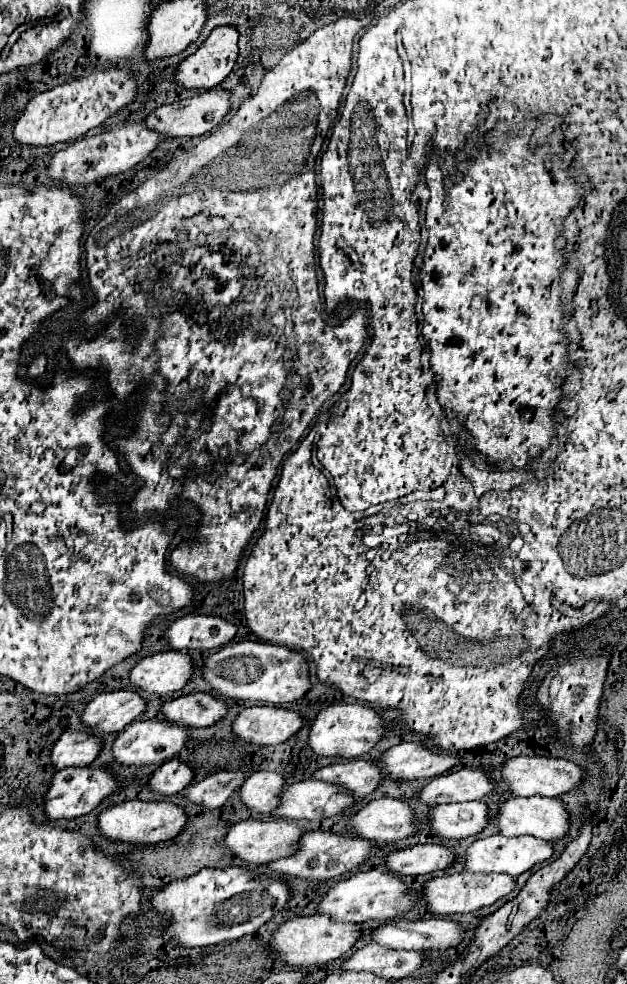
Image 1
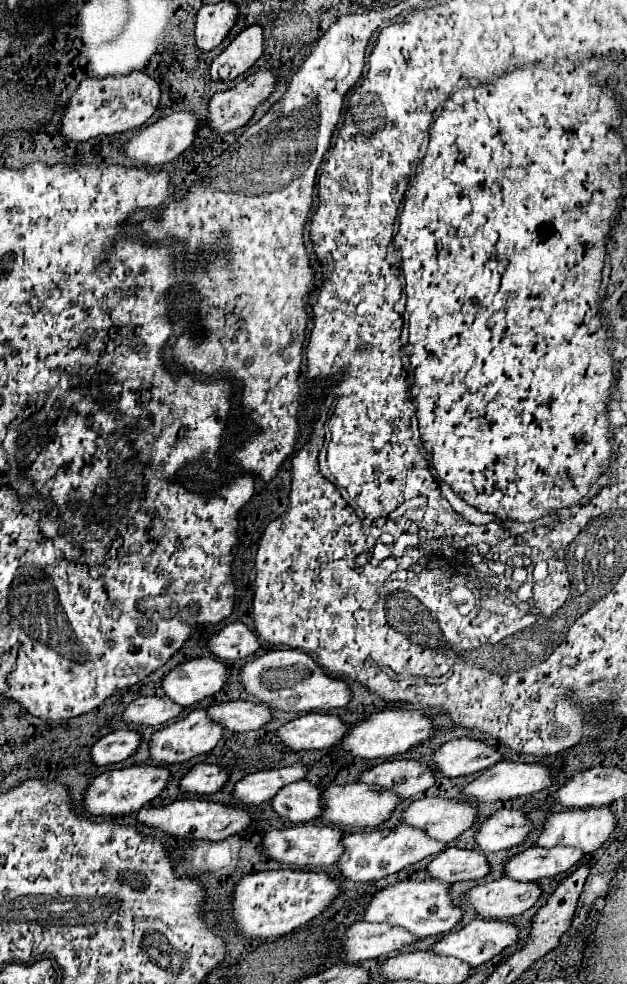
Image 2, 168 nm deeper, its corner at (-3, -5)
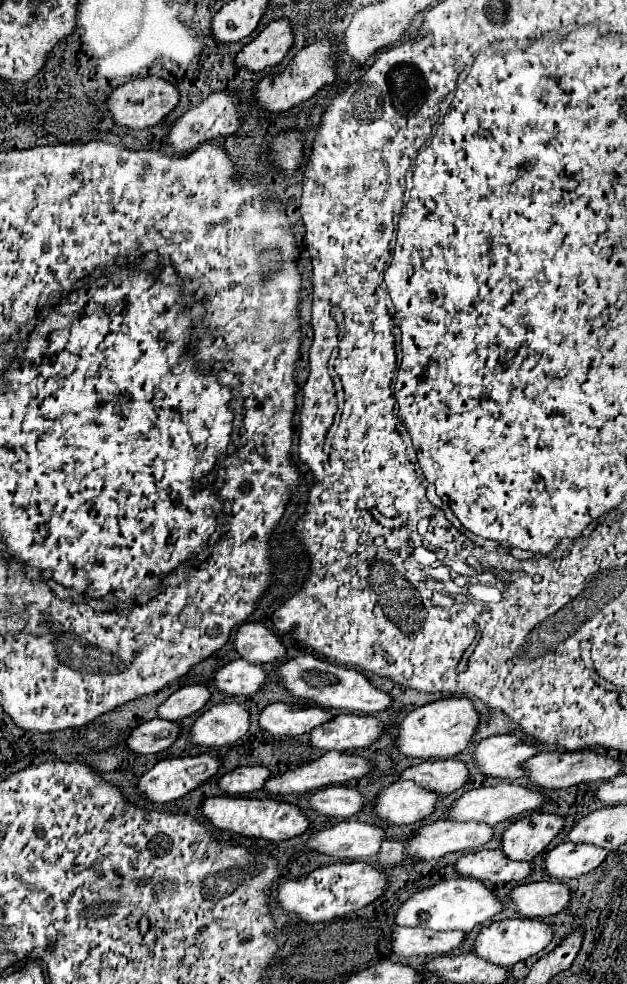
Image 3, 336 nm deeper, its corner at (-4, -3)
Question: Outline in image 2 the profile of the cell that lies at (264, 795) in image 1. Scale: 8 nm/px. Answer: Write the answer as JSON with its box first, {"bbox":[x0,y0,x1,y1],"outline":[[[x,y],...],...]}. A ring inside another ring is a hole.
{"bbox":[270,780,322,824],"outline":[[[308,780],[292,782],[292,786],[284,786],[274,798],[270,798],[270,808],[280,816],[294,824],[310,822],[320,812],[320,792],[322,788],[310,784]]]}

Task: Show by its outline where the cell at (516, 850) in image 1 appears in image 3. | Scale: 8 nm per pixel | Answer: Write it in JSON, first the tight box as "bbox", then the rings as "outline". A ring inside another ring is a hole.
{"bbox":[545,842,609,878],"outline":[[[565,842],[545,852],[545,870],[553,878],[579,878],[601,866],[607,854],[609,850],[595,848],[595,844]]]}

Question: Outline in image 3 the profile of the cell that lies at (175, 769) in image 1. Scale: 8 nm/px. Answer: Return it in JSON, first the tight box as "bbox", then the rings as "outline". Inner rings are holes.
{"bbox":[219,766,271,796],"outline":[[[249,766],[249,768],[237,768],[229,774],[225,774],[219,780],[219,786],[223,792],[237,796],[237,794],[251,794],[263,790],[265,782],[269,780],[271,770],[265,766]]]}

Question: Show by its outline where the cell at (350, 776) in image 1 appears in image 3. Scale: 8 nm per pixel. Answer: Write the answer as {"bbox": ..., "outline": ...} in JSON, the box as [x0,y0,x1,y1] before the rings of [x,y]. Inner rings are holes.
{"bbox":[401,758,471,794],"outline":[[[447,758],[447,760],[423,762],[419,766],[407,768],[401,774],[401,780],[413,780],[439,794],[451,794],[463,788],[471,780],[471,774],[465,762]]]}

